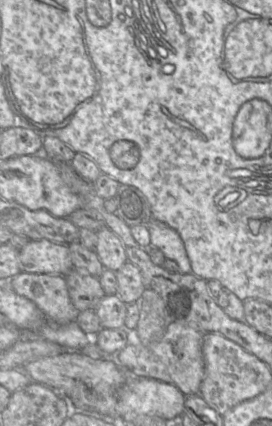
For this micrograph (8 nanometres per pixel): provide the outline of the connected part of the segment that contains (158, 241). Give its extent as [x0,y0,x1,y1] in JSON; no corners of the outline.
[145,219,192,273]

